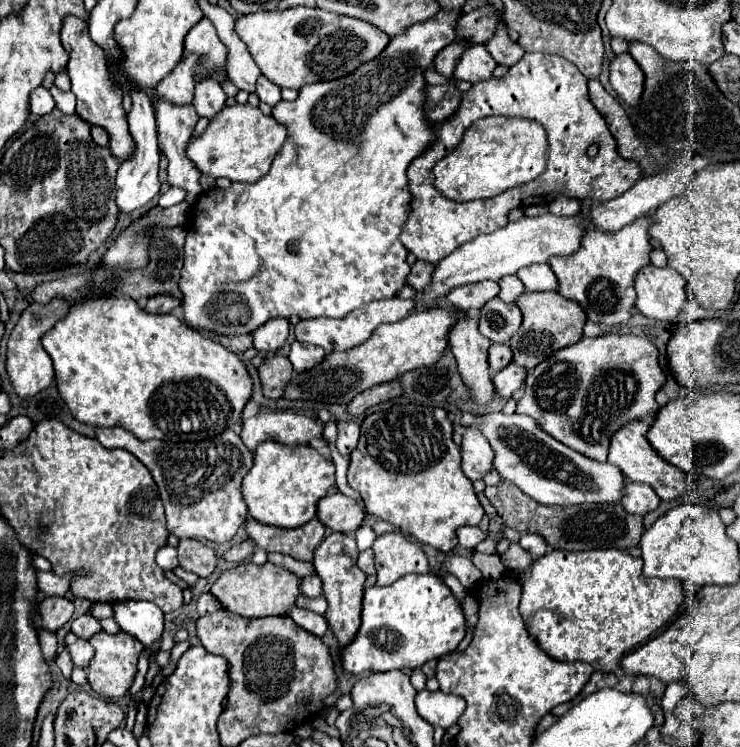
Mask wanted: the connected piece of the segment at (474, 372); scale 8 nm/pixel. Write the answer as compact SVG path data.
M457 310L457 320L455 324L451 326L451 332L449 332L449 344L451 344L451 350L457 358L457 366L459 366L459 374L463 378L463 382L471 388L471 394L475 398L477 404L489 404L491 398L493 398L493 382L491 382L491 374L489 374L489 364L487 364L487 350L491 346L491 340L483 338L481 332L477 330L477 318L471 316L469 312L465 310Z

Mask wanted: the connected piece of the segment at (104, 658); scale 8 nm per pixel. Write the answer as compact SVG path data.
M103 630L95 636L91 636L89 644L95 648L95 656L87 670L87 678L89 678L93 692L101 698L125 696L129 690L129 678L135 678L135 674L137 674L137 658L143 650L143 644L139 644L139 640L135 640L135 636L127 636L125 632L107 634Z

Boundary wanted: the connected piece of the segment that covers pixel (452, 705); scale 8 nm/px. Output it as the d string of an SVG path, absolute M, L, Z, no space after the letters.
M421 690L415 698L419 714L433 726L441 726L443 730L457 724L459 716L465 712L467 702L461 696L447 692L429 692Z

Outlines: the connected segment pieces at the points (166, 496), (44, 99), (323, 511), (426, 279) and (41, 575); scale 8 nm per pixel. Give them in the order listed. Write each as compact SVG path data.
M119 426L97 428L97 440L105 448L125 448L135 454L153 474L165 504L169 532L177 538L197 538L215 544L229 542L247 520L247 504L241 494L243 476L253 466L253 452L233 430L221 432L215 440L175 444L165 440L139 440Z
M45 86L35 88L31 94L31 112L43 116L43 114L49 114L53 108L55 108L55 100L51 92Z
M333 492L319 500L317 518L333 532L353 534L361 526L365 518L365 510L359 506L357 500L341 492Z
M417 260L411 268L411 274L407 278L407 284L413 286L417 292L427 288L427 284L431 284L431 272L435 270L435 264L427 264L423 260Z
M37 572L37 582L45 596L65 596L71 590L71 576L55 576L55 572Z

